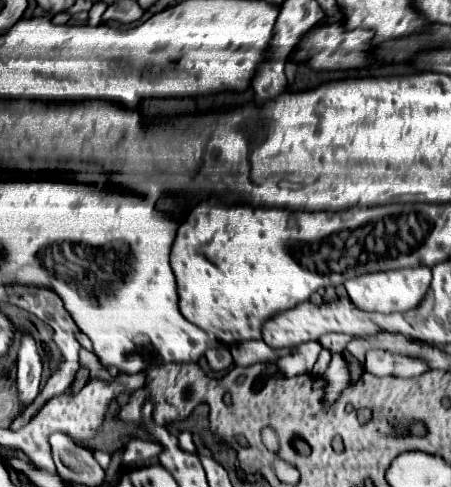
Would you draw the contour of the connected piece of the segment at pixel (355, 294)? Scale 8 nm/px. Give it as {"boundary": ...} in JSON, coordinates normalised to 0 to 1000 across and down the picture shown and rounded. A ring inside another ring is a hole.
{"boundary":[[[918,548],[918,552],[887,552],[887,556],[843,556],[816,561],[763,581],[772,610],[785,626],[807,639],[838,639],[838,643],[874,643],[874,639],[905,639],[931,626],[949,589],[953,589],[953,552],[949,548]]]}

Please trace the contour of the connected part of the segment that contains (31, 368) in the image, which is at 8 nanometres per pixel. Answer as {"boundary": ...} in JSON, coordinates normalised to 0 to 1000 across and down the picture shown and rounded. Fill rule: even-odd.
{"boundary":[[[53,688],[40,717],[40,803],[53,832],[67,832],[89,807],[89,770],[93,733],[84,725],[80,700],[71,688]]]}

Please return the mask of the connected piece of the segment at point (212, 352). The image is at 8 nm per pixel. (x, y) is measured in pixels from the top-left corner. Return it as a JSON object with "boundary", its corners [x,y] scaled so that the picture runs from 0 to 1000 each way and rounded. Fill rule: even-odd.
{"boundary":[[[479,713],[479,717],[461,717],[457,721],[457,741],[466,749],[466,758],[475,762],[497,762],[506,754],[514,754],[514,729],[506,713]]]}

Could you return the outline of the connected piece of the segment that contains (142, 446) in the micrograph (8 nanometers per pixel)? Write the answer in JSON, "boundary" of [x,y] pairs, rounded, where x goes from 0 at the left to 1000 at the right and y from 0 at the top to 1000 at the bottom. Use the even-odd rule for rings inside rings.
{"boundary":[[[293,901],[271,930],[271,959],[284,963],[310,947],[328,947],[337,938],[350,938],[359,930],[359,918],[341,906],[315,906],[315,901]]]}

